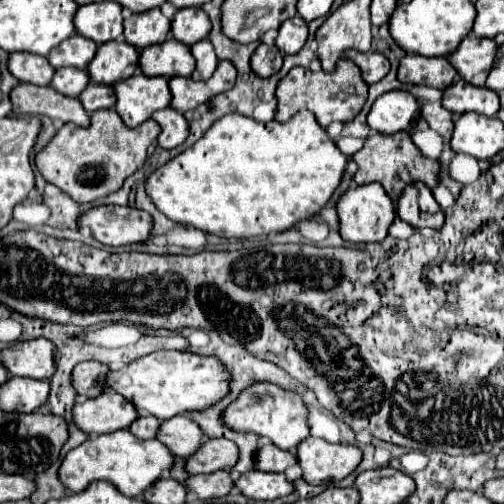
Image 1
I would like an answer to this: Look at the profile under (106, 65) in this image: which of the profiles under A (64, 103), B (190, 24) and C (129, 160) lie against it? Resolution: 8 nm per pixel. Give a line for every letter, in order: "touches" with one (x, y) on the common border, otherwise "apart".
A: apart
B: apart
C: apart

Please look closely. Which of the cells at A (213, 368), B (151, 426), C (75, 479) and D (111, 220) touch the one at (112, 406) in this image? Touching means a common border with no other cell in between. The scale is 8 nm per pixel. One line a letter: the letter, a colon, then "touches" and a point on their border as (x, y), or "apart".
A: touches (124, 397)
B: touches (132, 421)
C: touches (109, 432)
D: apart

